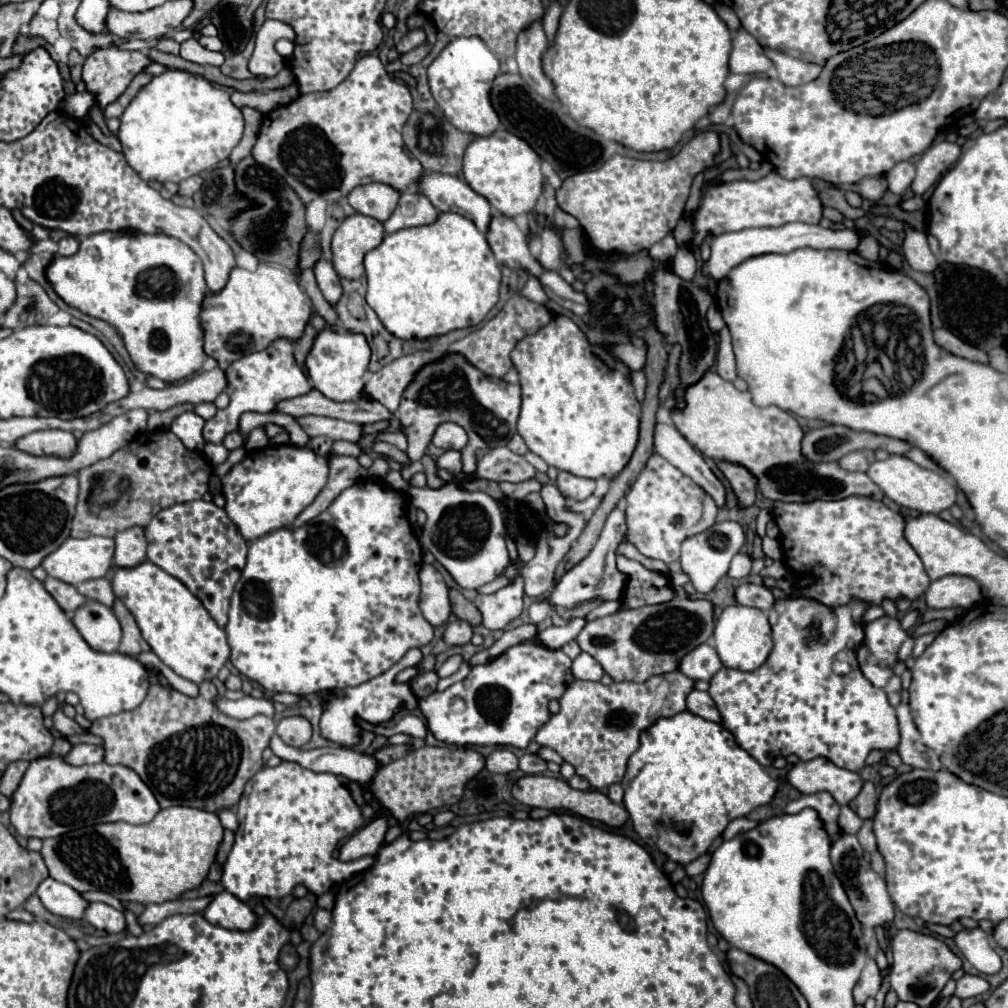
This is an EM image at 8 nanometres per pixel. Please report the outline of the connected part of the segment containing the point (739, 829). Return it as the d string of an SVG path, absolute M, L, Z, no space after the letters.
M736 818L736 820L732 820L730 824L728 824L728 828L724 830L724 840L730 840L730 838L734 838L736 834L742 834L742 832L748 832L748 830L752 830L752 828L756 828L758 826L758 822L756 820L750 820L750 818Z

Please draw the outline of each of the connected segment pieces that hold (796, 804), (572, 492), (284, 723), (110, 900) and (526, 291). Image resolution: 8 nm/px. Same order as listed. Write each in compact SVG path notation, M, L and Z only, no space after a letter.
M818 792L818 794L810 794L810 796L800 796L798 800L792 800L786 806L786 814L798 814L804 808L814 808L818 812L818 818L822 820L824 830L828 832L828 836L836 836L840 832L838 826L838 814L840 814L840 806L836 804L836 800L828 794L828 792Z
M560 472L556 484L558 484L560 494L566 498L572 498L572 500L586 500L596 490L596 480L580 478L570 472Z
M288 716L282 718L276 726L276 734L290 746L294 748L302 748L304 744L308 744L310 736L312 736L312 726L306 718L302 716Z
M82 892L82 898L88 900L88 902L106 902L110 906L114 906L116 910L122 910L124 912L124 906L120 904L120 900L116 900L112 894L108 892Z
M534 276L528 278L526 286L520 290L520 296L528 298L528 300L532 300L532 302L538 302L538 304L546 304L546 302L548 302L548 296L546 296L546 292L542 290L540 280L534 278Z

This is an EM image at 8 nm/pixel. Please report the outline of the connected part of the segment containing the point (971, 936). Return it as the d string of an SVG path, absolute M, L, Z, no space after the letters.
M980 928L958 932L954 942L960 948L960 952L966 956L966 960L982 974L998 974L1000 972L1002 960L994 952L988 934L982 932Z

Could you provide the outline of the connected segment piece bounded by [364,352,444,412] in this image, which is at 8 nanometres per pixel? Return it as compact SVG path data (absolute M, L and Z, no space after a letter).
M420 352L420 354L408 354L402 356L386 366L382 366L378 372L368 374L366 378L366 394L380 404L384 404L388 410L396 412L402 392L412 382L414 374L422 368L422 364L438 360L444 356L444 352Z

